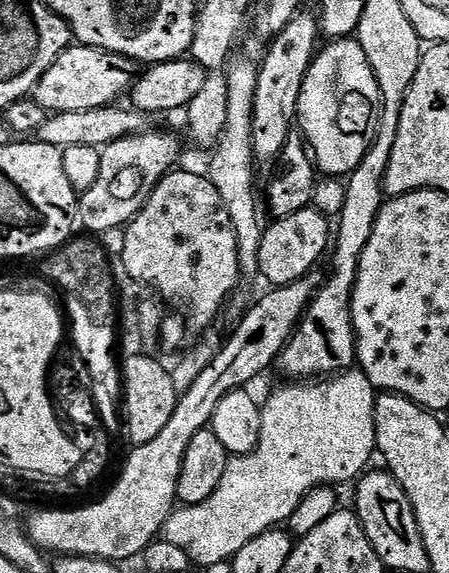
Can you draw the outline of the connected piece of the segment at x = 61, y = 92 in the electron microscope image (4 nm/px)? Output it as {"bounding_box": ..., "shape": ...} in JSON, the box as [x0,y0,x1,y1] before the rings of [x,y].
{"bounding_box":[33,46,137,114],"shape":[[[72,46],[66,48],[64,52],[57,58],[57,62],[53,66],[49,66],[49,70],[45,70],[45,74],[41,78],[41,82],[37,82],[33,99],[42,106],[49,114],[56,112],[68,112],[69,110],[97,110],[105,108],[116,103],[118,96],[123,97],[130,93],[137,79],[136,61],[130,60],[128,56],[121,54],[113,54],[112,52],[102,52],[100,48],[89,48],[86,46]]]}

